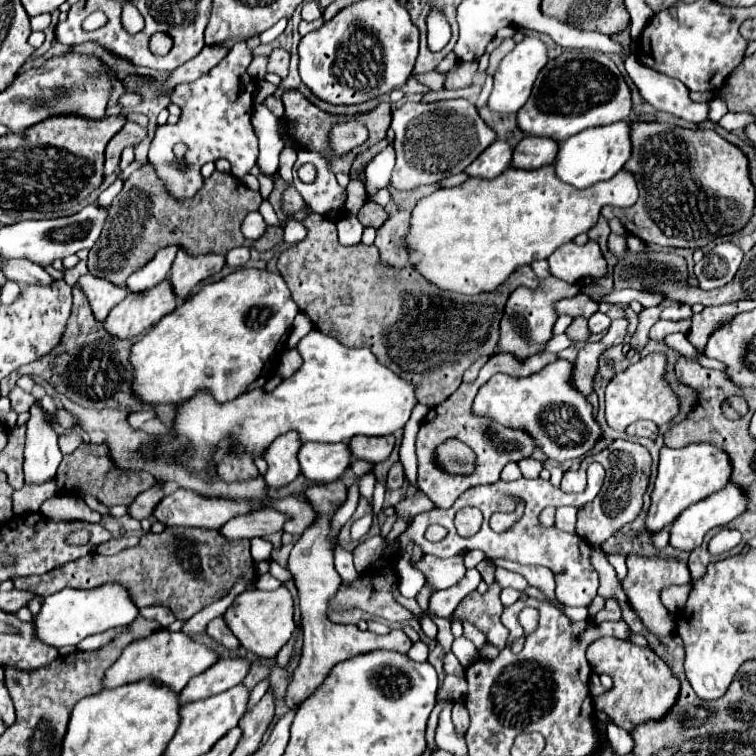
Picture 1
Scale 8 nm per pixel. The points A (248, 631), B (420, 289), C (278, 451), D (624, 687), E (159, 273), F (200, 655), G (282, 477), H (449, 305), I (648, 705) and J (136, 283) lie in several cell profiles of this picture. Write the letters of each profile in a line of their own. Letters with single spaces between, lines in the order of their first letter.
A
B H
C G
D I
E J
F

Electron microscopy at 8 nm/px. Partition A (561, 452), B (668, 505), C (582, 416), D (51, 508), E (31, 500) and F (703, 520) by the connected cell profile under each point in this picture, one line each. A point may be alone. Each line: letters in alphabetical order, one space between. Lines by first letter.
A C
B
D
E
F

